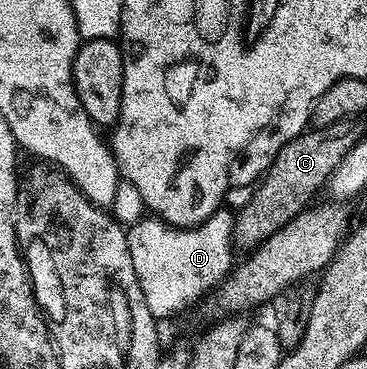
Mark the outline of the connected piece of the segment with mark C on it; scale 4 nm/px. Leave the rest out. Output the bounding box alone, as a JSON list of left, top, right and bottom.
[234,123,351,249]

